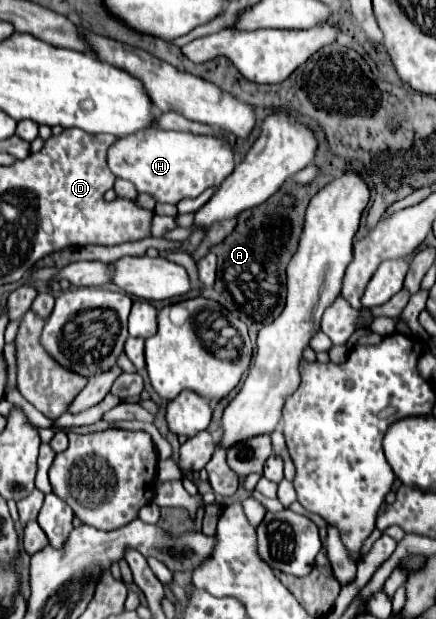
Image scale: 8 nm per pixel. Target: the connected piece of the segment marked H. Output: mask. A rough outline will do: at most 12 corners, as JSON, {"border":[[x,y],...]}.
{"border":[[150,127],[118,139],[108,167],[178,205],[234,169],[220,139]]}

